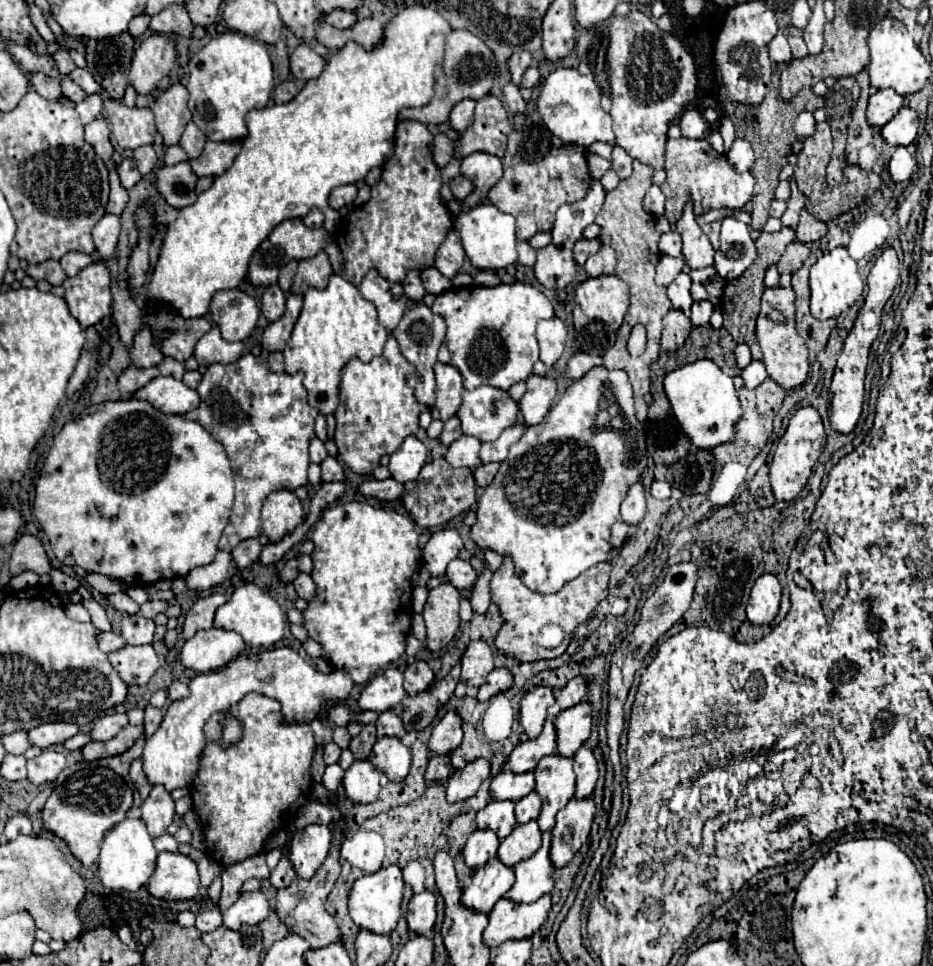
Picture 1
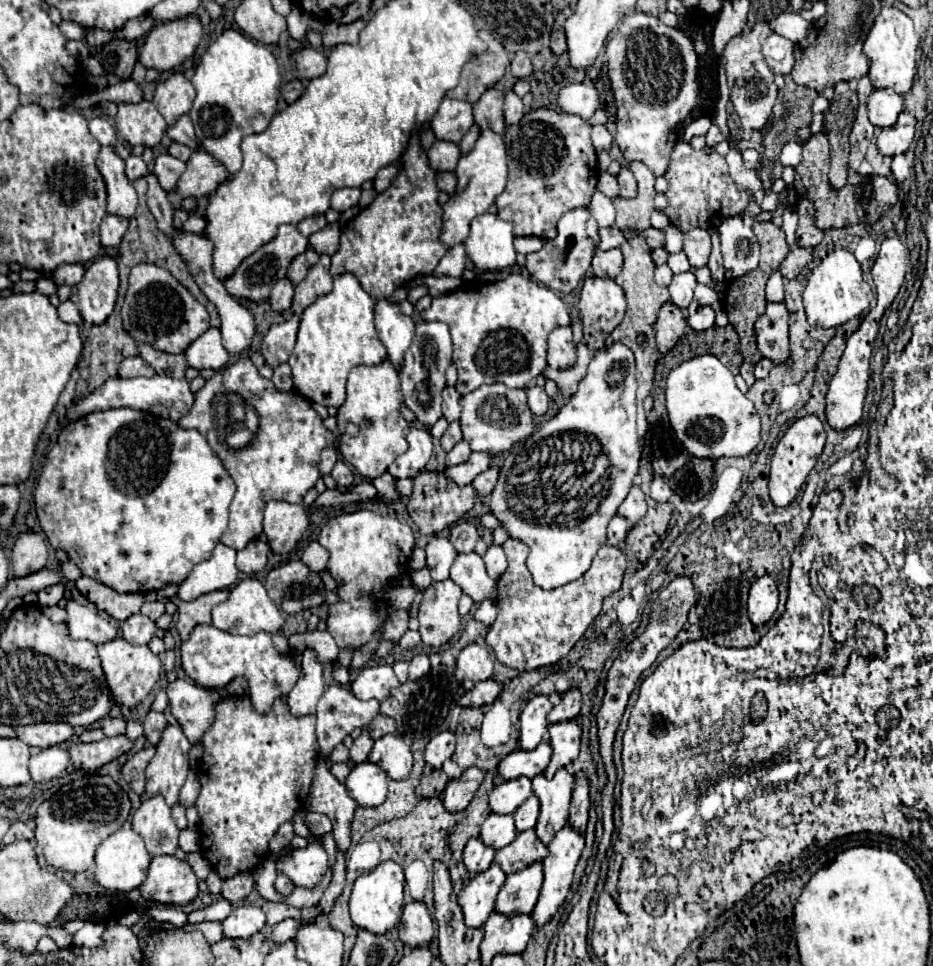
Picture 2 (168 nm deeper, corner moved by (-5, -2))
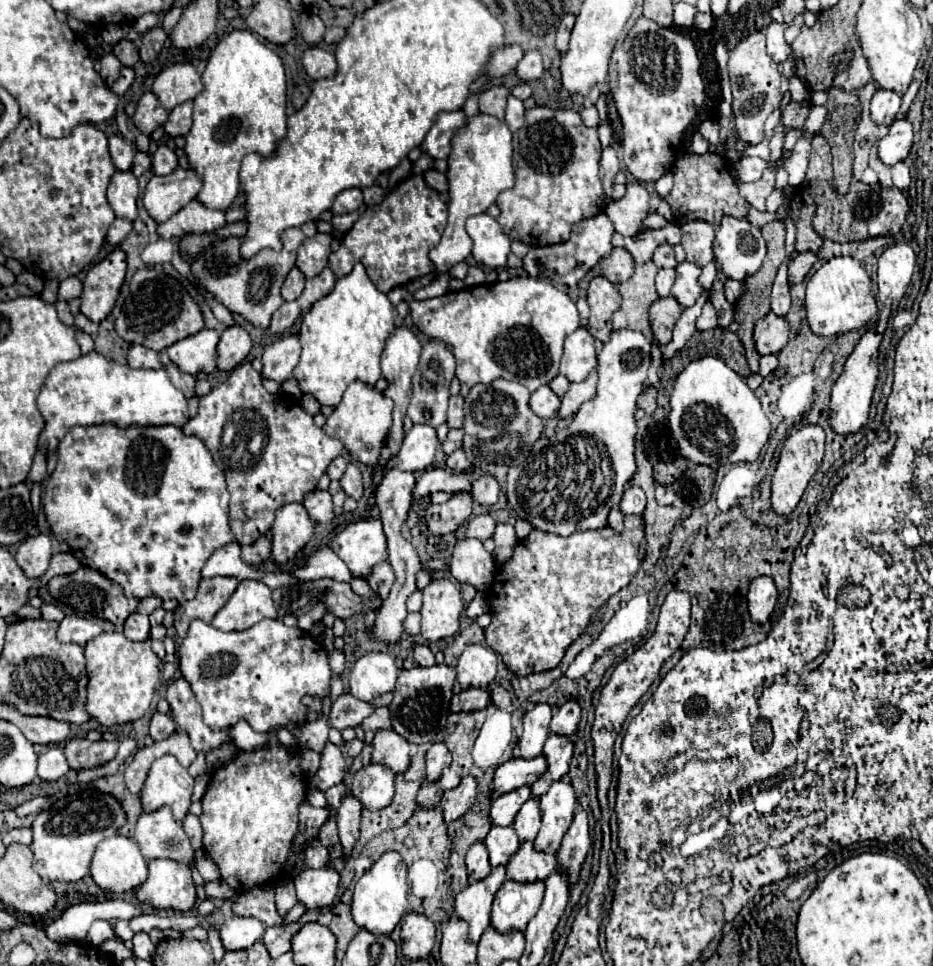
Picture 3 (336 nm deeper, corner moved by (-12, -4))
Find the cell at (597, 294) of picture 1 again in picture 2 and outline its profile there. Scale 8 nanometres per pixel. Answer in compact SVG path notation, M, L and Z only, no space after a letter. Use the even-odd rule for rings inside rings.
M586 278L580 294L580 318L584 326L584 342L596 352L604 348L606 338L626 316L626 294L610 278Z

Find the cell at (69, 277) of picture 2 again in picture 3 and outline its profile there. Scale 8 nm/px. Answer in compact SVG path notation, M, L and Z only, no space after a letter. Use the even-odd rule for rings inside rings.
M71 276L71 278L67 278L67 280L61 282L59 292L57 292L57 300L69 302L69 300L79 298L79 296L81 296L81 280L79 280L79 278Z

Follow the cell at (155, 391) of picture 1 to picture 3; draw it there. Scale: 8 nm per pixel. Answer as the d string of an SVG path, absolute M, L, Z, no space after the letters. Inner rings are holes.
M95 350L51 368L37 396L37 408L45 418L39 446L47 452L55 452L61 438L75 426L115 424L123 428L171 424L181 428L189 420L187 400L183 392L171 384L163 368L129 368L127 364L117 364Z

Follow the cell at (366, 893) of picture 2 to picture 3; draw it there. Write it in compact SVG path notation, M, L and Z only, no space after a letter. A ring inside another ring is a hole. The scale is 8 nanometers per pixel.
M385 852L355 884L353 890L353 920L359 928L369 930L371 934L391 934L393 928L403 918L409 902L407 902L407 864L399 856L399 852Z

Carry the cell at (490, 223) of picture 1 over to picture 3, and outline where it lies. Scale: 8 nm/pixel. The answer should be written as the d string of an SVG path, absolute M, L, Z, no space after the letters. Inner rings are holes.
M477 214L467 218L467 234L473 240L473 258L489 268L507 266L511 252L511 240L489 214Z

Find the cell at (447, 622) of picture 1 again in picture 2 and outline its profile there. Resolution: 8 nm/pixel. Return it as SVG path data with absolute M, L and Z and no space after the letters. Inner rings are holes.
M452 580L432 582L422 598L418 620L420 620L420 636L426 646L440 648L452 640L452 636L460 630L460 614L458 600L462 596L460 586Z

